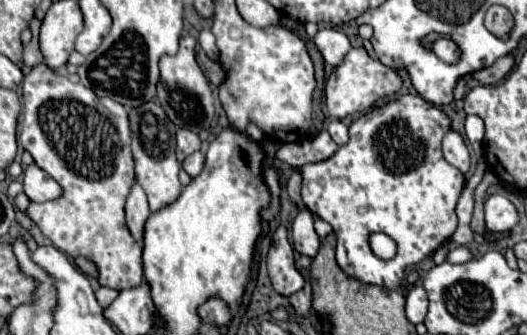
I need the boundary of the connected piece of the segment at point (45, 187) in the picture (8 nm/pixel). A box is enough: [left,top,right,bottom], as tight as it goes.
[24,163,62,203]

